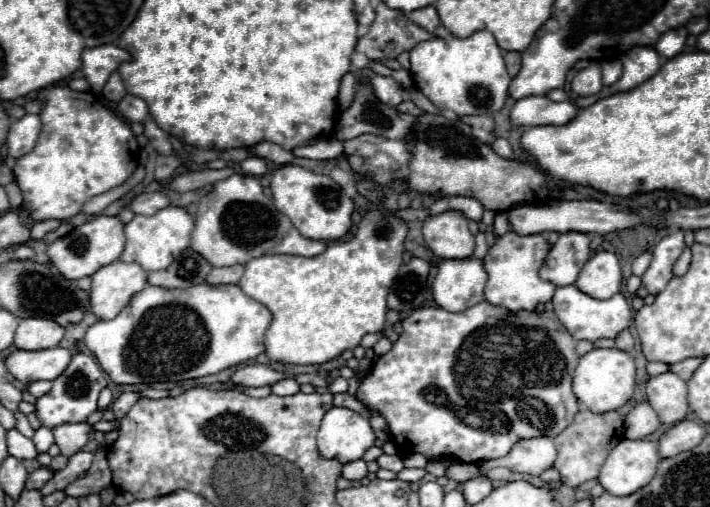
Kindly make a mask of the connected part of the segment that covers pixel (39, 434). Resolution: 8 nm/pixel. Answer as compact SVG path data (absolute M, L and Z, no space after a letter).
M41 426L41 428L35 432L33 442L35 442L35 446L37 446L37 450L39 450L39 452L47 452L47 450L49 450L49 446L51 446L55 440L53 440L51 430L49 430L49 428L45 428L45 426Z

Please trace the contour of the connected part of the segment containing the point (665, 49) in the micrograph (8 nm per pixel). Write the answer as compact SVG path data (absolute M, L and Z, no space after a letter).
M681 27L681 30L669 30L669 34L663 34L659 38L659 42L655 44L655 50L663 56L663 58L673 58L681 52L681 48L685 46L687 40L687 30Z

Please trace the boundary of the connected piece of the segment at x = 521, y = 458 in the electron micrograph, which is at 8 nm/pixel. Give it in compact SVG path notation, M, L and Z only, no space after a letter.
M539 436L539 438L529 438L529 440L517 442L517 446L513 446L513 450L505 458L483 462L479 468L491 470L491 468L503 466L515 474L539 476L541 472L553 468L555 458L557 458L557 448L555 448L553 438Z

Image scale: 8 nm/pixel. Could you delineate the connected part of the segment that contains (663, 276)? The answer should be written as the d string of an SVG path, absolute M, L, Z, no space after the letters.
M681 230L671 232L653 248L653 262L641 278L649 294L659 294L661 290L665 290L667 282L673 278L673 264L681 256L683 248L685 248L685 242L683 242Z

